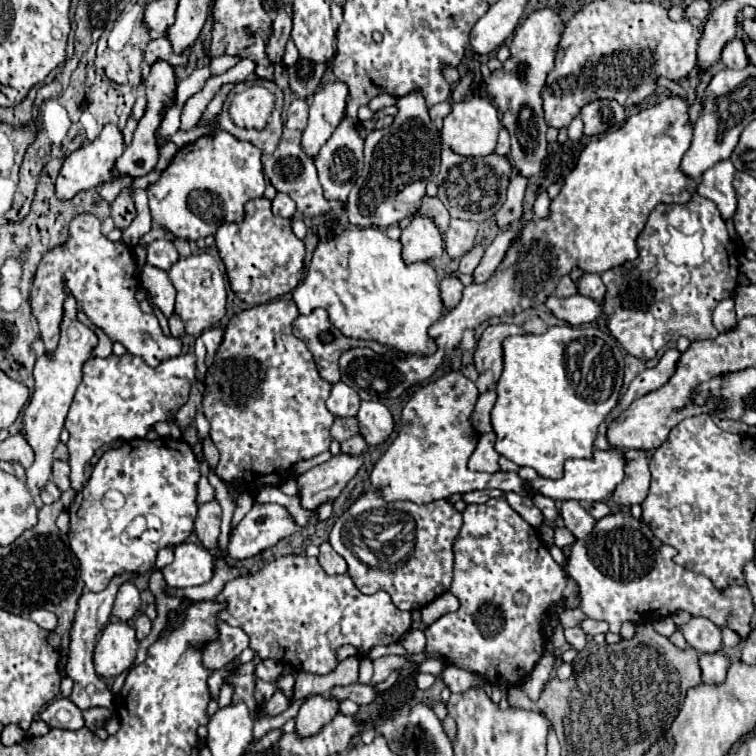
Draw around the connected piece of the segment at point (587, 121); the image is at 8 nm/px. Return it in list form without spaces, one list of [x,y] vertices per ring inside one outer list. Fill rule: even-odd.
[[[598,99],[584,105],[580,117],[584,121],[586,135],[602,135],[624,121],[624,109],[616,101]]]

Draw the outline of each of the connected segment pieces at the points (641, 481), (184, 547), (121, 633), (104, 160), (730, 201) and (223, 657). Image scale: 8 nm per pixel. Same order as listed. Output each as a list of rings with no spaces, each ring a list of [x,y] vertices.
[[[628,449],[626,451],[626,477],[612,493],[612,499],[616,505],[634,505],[642,503],[648,495],[650,487],[650,471],[648,471],[648,459],[646,453]]]
[[[182,543],[174,549],[174,563],[162,569],[168,587],[194,587],[208,583],[214,571],[214,557],[196,543]]]
[[[124,621],[108,623],[94,649],[96,673],[104,679],[118,677],[122,671],[132,667],[136,659],[136,649],[138,639],[128,623]]]
[[[104,125],[102,133],[94,141],[82,145],[80,149],[72,151],[64,159],[64,165],[62,165],[60,175],[56,179],[56,197],[58,199],[72,199],[78,191],[86,191],[86,189],[92,189],[96,185],[106,183],[110,179],[110,171],[112,171],[116,159],[122,155],[122,151],[124,151],[124,141],[122,141],[120,129],[116,125]]]
[[[726,159],[704,171],[702,179],[698,181],[698,193],[712,199],[724,219],[730,219],[736,211],[736,193],[732,187],[734,173],[736,169],[732,161]]]
[[[220,623],[220,639],[204,647],[204,665],[210,669],[220,669],[238,657],[248,647],[248,635],[240,627]]]

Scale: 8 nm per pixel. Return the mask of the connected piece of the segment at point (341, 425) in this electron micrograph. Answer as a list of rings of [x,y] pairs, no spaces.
[[[336,417],[330,433],[332,433],[332,437],[334,437],[338,443],[346,441],[346,439],[350,439],[352,435],[358,433],[358,419],[356,419],[356,417],[344,417],[344,419]]]

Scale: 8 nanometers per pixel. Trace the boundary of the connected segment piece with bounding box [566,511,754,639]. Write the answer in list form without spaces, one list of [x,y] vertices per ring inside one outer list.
[[[620,511],[620,513],[612,513],[612,515],[606,515],[600,521],[596,521],[588,539],[580,539],[572,545],[572,553],[568,557],[566,569],[580,587],[580,599],[582,599],[580,609],[590,619],[606,621],[610,625],[612,633],[618,633],[620,625],[624,621],[654,623],[656,619],[660,619],[664,615],[672,615],[678,609],[684,609],[692,615],[704,615],[704,617],[712,619],[718,627],[730,627],[742,639],[746,639],[746,635],[750,633],[750,617],[754,613],[754,603],[752,603],[750,591],[746,587],[730,587],[730,589],[720,591],[712,585],[710,579],[676,565],[672,561],[674,555],[676,555],[674,547],[664,545],[660,539],[656,539],[656,535],[652,533],[652,529],[646,523],[634,519],[630,513],[622,515],[622,511]]]

